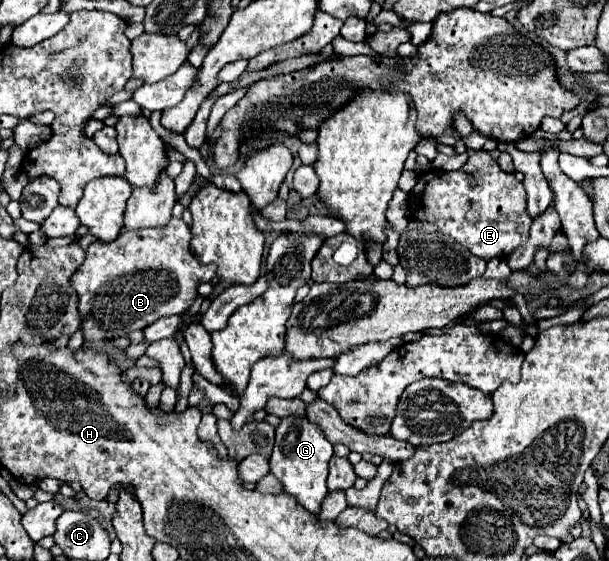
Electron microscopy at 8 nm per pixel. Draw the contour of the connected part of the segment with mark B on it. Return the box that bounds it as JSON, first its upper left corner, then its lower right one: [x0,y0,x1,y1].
[72,218,216,342]

